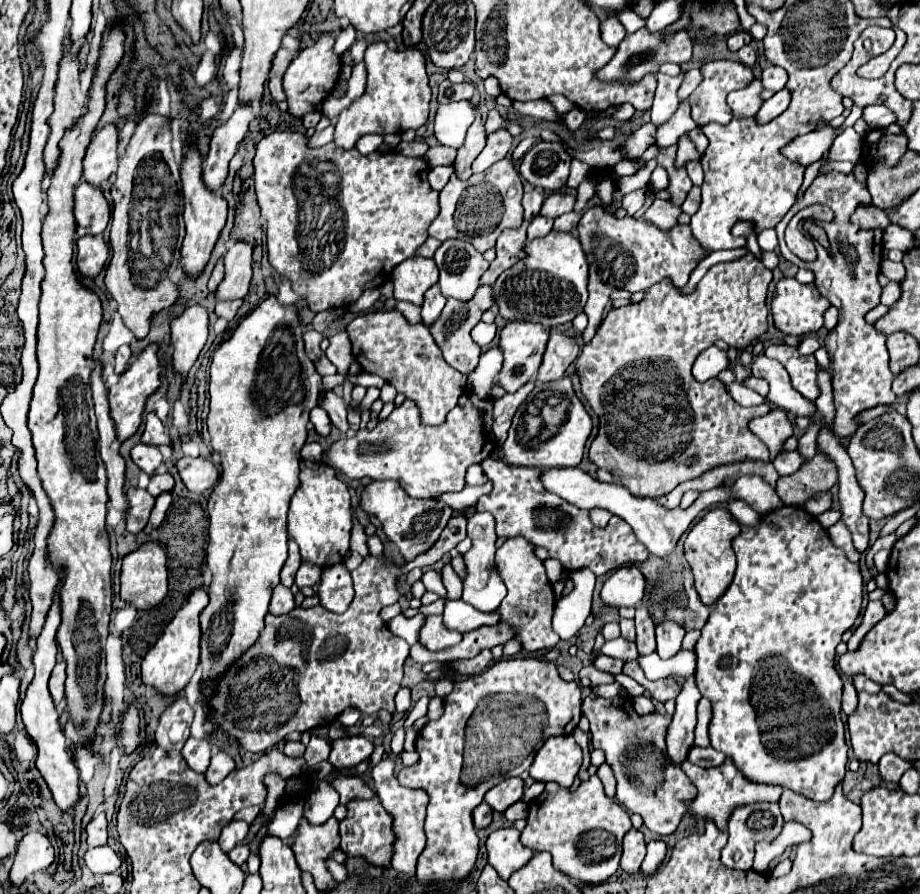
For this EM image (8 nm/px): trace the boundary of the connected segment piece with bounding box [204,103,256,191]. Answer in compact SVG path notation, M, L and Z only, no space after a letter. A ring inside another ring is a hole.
M240 103L232 117L214 129L210 153L204 161L204 183L208 189L218 191L228 175L228 163L234 157L238 143L244 139L248 125L256 119L252 103Z

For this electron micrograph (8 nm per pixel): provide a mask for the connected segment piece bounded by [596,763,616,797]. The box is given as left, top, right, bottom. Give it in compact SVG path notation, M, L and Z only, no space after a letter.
M604 763L604 765L600 765L598 767L598 773L596 773L598 777L600 777L600 781L604 783L604 789L606 789L606 795L608 797L614 797L616 795L616 791L614 791L614 785L616 785L616 781L614 781L614 775L612 775L612 769Z

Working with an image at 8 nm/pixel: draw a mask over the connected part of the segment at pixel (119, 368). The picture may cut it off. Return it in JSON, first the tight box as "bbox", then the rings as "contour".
{"bbox":[114,345,132,375],"contour":[[[122,345],[122,347],[116,351],[116,369],[114,369],[114,371],[116,371],[118,375],[128,369],[130,357],[132,357],[132,351],[130,351],[128,345]]]}

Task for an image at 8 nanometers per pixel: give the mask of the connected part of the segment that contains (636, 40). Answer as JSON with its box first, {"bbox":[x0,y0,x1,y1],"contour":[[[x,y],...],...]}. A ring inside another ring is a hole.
{"bbox":[598,27,692,81],"contour":[[[646,27],[632,33],[632,35],[626,35],[624,41],[620,43],[618,47],[618,53],[614,55],[614,59],[602,67],[598,71],[598,77],[602,81],[616,81],[616,79],[622,79],[622,81],[640,81],[644,75],[648,73],[656,73],[658,67],[662,63],[686,63],[690,61],[692,57],[692,39],[688,35],[686,29],[680,29],[680,31],[656,31],[656,33],[650,33]]]}

